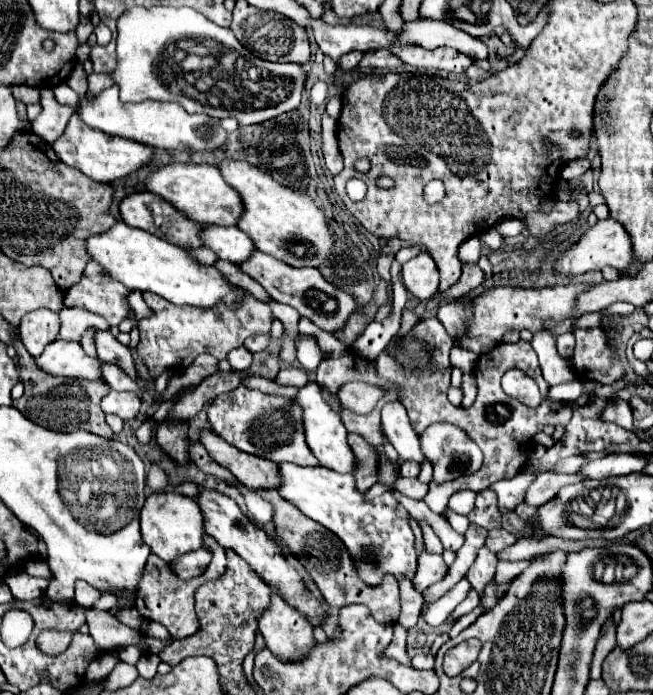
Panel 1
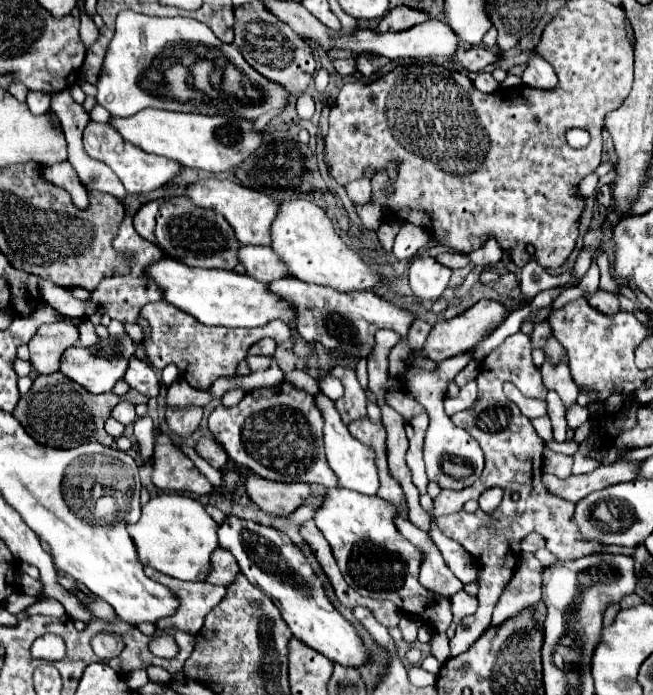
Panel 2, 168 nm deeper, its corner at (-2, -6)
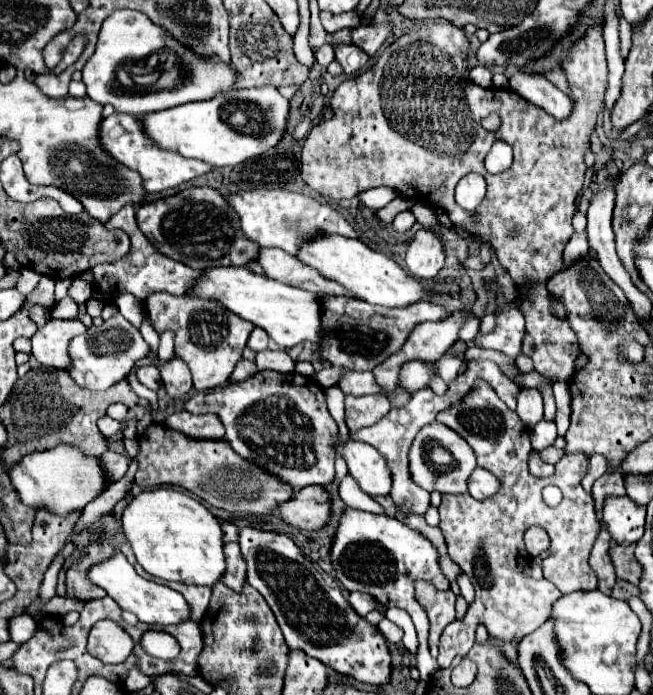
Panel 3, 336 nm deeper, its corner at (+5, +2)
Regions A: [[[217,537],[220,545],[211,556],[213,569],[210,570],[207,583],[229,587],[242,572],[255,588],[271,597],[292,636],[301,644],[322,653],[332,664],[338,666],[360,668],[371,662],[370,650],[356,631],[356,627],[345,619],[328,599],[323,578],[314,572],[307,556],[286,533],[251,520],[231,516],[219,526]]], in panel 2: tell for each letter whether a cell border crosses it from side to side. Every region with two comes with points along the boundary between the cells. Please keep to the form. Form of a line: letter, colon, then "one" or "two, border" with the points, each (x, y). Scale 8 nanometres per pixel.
A: two, border (219, 547), (225, 548), (235, 558), (241, 571)

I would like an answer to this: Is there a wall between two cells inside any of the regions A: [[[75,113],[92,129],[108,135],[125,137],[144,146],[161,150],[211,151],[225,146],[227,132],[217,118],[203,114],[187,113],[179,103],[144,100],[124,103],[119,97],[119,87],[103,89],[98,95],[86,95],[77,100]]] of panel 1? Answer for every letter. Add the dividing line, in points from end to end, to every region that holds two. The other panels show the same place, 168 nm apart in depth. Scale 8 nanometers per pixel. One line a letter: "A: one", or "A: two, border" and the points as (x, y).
A: one

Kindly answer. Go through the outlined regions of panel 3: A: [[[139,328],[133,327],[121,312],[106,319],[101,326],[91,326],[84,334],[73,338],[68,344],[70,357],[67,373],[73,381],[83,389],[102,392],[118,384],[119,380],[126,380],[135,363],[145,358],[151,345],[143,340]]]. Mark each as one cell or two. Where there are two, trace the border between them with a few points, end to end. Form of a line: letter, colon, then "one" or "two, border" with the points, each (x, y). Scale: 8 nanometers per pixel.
A: one

